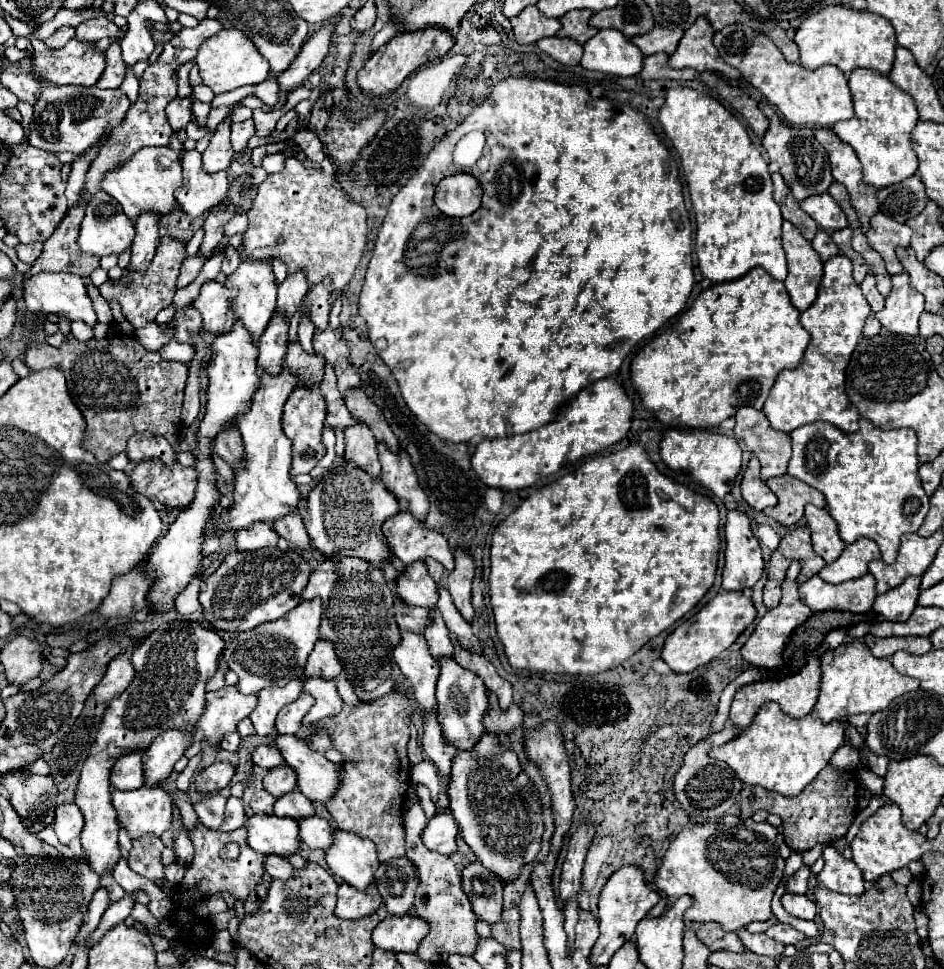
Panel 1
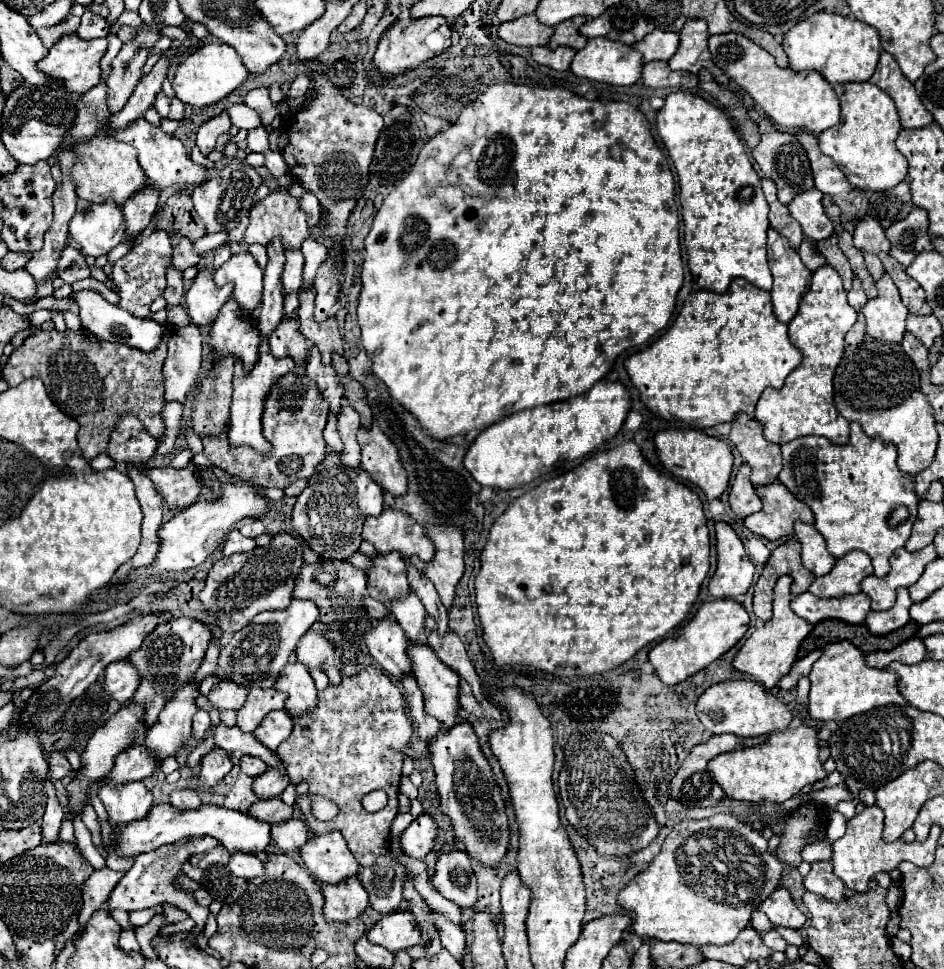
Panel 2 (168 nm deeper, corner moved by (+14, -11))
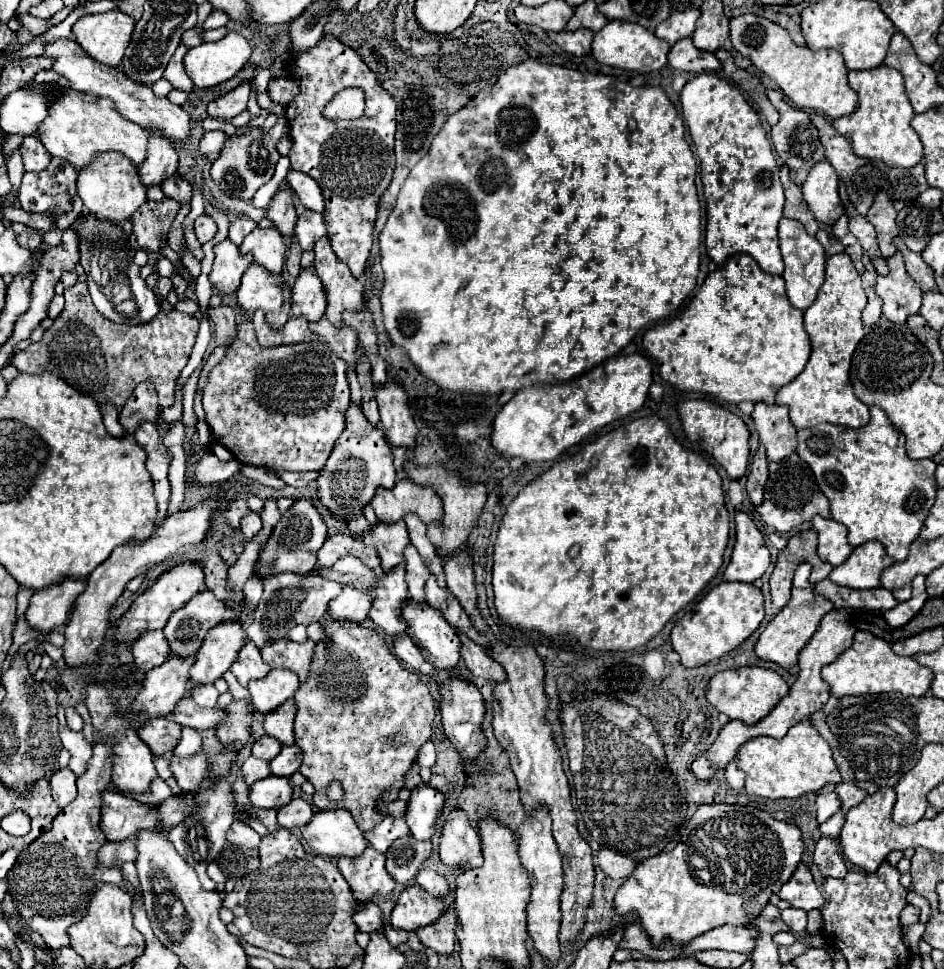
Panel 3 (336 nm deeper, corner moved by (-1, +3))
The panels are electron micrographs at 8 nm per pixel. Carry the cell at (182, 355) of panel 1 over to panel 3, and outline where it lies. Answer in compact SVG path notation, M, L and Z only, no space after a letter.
M85 212L73 224L75 234L79 234L79 262L87 270L87 284L93 298L93 304L117 324L143 324L155 318L159 312L157 298L153 290L147 288L147 282L141 278L141 268L133 262L135 248L129 246L129 232L113 222L99 222L95 214Z

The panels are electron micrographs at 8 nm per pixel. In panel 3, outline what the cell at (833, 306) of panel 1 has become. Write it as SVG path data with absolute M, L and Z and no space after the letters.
M835 254L827 258L825 282L817 300L805 310L805 330L811 338L811 358L805 370L787 386L777 392L777 404L789 408L789 418L795 428L813 428L821 422L841 424L849 428L861 428L869 422L869 408L853 394L849 380L851 356L865 336L861 312L867 304L861 276L855 270L847 254Z

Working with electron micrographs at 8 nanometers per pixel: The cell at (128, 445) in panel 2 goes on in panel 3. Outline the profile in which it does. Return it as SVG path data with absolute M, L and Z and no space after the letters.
M141 382L133 390L133 394L125 402L125 406L121 408L119 422L123 424L123 428L129 434L133 434L141 420L157 422L157 418L159 418L159 404L157 404L155 386L151 382Z

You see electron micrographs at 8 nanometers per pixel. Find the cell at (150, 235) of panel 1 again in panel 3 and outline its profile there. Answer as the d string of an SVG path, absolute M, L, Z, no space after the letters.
M149 134L147 158L143 166L139 166L139 174L145 186L161 184L165 178L177 172L177 150L163 138L163 134Z

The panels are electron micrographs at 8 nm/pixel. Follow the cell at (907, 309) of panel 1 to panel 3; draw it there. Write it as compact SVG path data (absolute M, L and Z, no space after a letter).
M897 252L893 258L887 258L889 274L877 276L875 290L883 298L883 314L895 322L905 324L911 314L917 314L921 308L921 288L905 272L903 256Z

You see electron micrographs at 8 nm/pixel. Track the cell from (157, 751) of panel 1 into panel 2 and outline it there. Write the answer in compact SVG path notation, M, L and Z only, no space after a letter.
M196 684L184 686L160 712L158 722L148 730L146 750L158 760L178 756L192 736L192 716L196 714Z

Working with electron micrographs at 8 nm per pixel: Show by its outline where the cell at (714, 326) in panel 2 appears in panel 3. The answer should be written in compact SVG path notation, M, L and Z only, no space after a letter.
M733 254L727 258L721 268L705 278L679 316L647 330L643 346L657 360L663 380L681 390L701 390L731 404L743 400L775 404L777 390L803 372L811 354L809 334L803 328L803 312L789 304L783 278L759 270L749 254Z

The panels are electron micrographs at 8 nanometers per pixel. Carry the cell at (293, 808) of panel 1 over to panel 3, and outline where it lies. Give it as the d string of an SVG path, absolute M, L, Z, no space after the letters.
M267 776L251 784L249 800L255 808L279 808L285 806L293 796L291 782L281 776Z

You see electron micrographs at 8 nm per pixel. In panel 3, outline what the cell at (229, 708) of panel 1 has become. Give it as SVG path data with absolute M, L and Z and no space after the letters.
M247 642L241 650L237 660L231 666L231 672L237 676L237 680L241 682L241 686L247 686L249 680L257 680L263 678L271 668L261 660L259 648L255 646L255 642Z

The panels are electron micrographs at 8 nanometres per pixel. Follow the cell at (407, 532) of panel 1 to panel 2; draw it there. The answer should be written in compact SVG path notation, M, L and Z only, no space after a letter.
M384 510L378 518L364 522L362 538L370 542L378 554L400 552L402 558L418 556L422 562L434 558L434 544L424 534L424 528L400 510Z

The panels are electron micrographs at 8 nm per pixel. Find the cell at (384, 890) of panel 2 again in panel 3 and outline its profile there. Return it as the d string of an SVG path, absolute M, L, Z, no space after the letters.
M413 836L397 838L387 850L387 872L395 882L409 882L415 872L423 866L423 862L431 854L431 842L415 840Z

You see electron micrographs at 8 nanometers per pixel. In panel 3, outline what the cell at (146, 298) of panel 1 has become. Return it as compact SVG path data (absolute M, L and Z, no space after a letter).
M165 196L161 202L147 200L139 208L139 212L131 216L133 234L137 238L139 248L147 250L151 266L155 266L155 262L161 258L159 246L167 242L167 232L177 212L179 212L179 204L173 198Z

